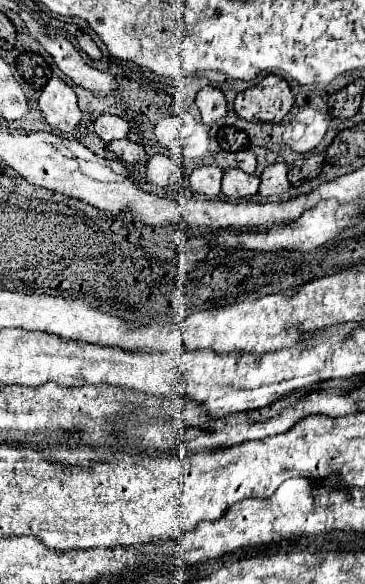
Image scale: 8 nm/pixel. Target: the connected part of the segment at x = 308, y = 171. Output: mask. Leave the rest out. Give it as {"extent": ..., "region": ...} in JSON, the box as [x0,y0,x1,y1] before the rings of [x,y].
{"extent":[289,154,323,186],"region":[[[313,154],[305,160],[301,160],[301,164],[297,166],[291,166],[289,168],[289,182],[293,186],[299,186],[301,182],[307,182],[307,180],[313,180],[319,172],[321,172],[321,166],[323,166],[323,156],[319,154]]]}

